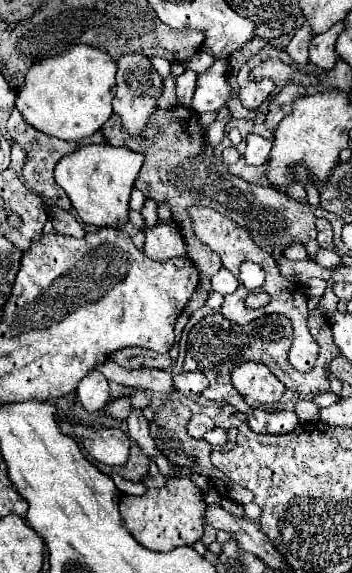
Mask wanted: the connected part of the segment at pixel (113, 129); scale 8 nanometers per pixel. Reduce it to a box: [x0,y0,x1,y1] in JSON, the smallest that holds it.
[100,106,322,314]

